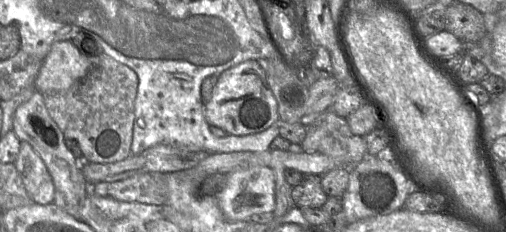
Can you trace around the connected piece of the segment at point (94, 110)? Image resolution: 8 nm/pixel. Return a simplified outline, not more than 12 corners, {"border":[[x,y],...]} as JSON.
{"border":[[104,52],[44,95],[83,163],[131,155],[138,76]]}

